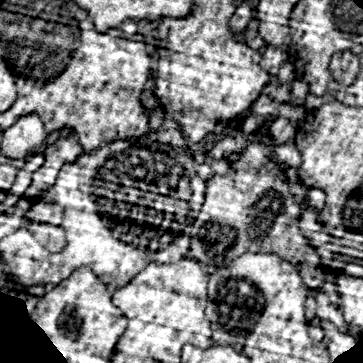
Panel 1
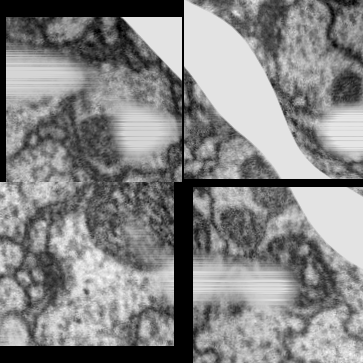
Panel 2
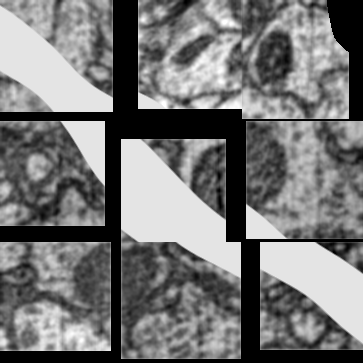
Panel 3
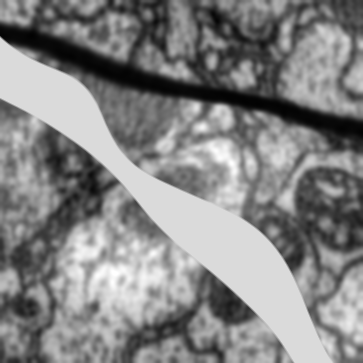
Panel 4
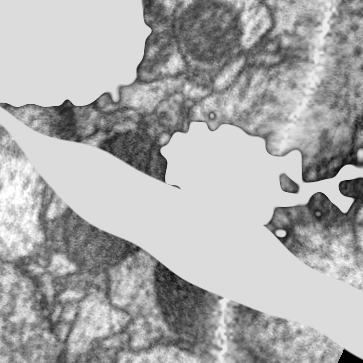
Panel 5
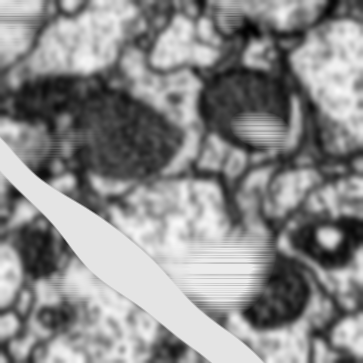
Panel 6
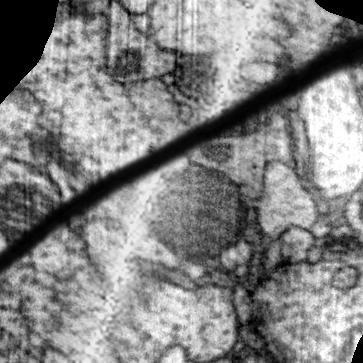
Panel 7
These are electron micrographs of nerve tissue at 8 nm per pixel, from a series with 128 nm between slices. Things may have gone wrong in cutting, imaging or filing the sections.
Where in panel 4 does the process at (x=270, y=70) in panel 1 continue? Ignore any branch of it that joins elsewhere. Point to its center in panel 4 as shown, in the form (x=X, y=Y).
(x=210, y=38)

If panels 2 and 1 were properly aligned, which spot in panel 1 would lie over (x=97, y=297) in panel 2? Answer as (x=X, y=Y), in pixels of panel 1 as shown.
(x=54, y=232)

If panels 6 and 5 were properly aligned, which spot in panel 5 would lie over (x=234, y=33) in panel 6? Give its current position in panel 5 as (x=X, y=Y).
(x=47, y=292)

